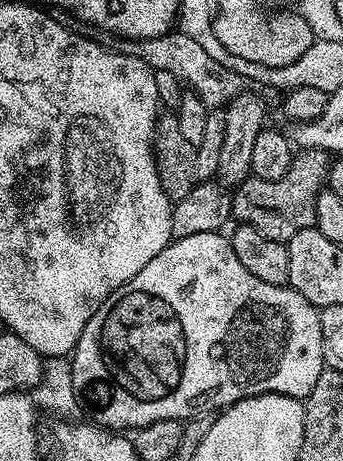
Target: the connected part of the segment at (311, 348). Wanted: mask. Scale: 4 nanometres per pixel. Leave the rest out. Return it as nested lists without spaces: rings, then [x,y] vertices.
[[[198,232],[198,236],[186,236],[169,242],[162,252],[158,252],[158,256],[154,256],[154,260],[150,260],[150,264],[146,264],[142,272],[138,272],[138,276],[113,290],[82,328],[81,338],[70,355],[70,365],[77,403],[83,409],[84,406],[88,409],[87,417],[95,425],[117,432],[131,432],[138,426],[154,424],[154,420],[187,420],[198,414],[219,412],[244,398],[252,398],[255,394],[285,394],[303,400],[314,388],[314,384],[318,384],[318,376],[322,376],[326,369],[322,356],[320,310],[291,286],[266,284],[266,280],[258,280],[258,276],[246,272],[242,260],[234,256],[231,241],[220,232]]]

